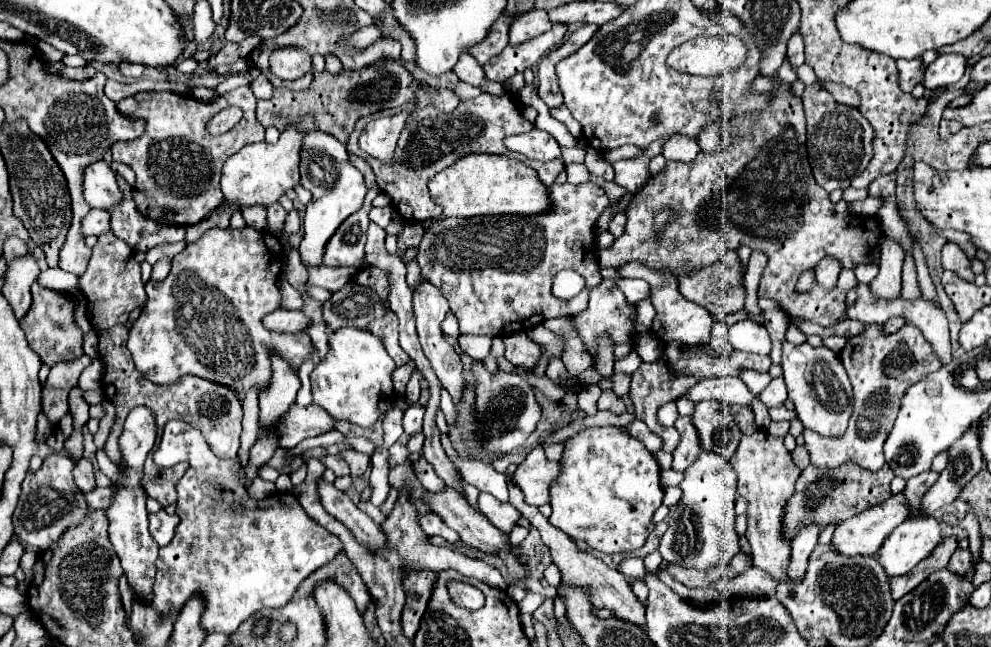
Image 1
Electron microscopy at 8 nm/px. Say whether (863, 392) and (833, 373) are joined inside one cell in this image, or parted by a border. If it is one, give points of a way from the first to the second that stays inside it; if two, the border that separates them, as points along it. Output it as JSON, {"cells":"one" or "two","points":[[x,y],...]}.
{"cells":"two","points":[[805,429],[816,432],[821,437],[831,439],[839,439],[845,436],[853,414],[855,398],[852,385],[839,354]]}

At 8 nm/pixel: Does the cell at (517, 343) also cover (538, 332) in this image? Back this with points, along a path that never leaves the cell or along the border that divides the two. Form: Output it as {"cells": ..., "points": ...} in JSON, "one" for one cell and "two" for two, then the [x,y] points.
{"cells":"two","points":[[528,334],[529,337],[541,348],[541,360],[537,363],[537,367],[531,369]]}

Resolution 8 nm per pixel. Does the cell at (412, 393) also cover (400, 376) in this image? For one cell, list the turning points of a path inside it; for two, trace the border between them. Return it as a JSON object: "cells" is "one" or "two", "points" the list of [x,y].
{"cells":"two","points":[[403,395],[406,386],[408,385],[408,382],[410,381],[410,378],[412,377],[412,374],[414,373],[415,369]]}

